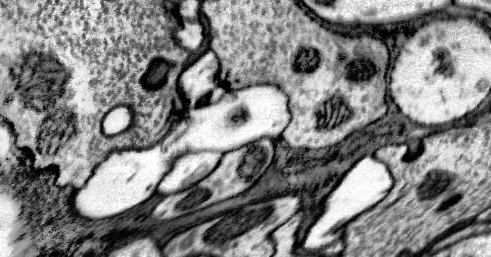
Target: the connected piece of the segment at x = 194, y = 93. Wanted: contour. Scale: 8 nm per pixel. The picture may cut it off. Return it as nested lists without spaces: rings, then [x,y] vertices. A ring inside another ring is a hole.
[[[212,50],[202,54],[194,64],[190,64],[180,74],[180,92],[188,108],[194,108],[202,98],[206,98],[214,86],[218,86],[218,58]]]

